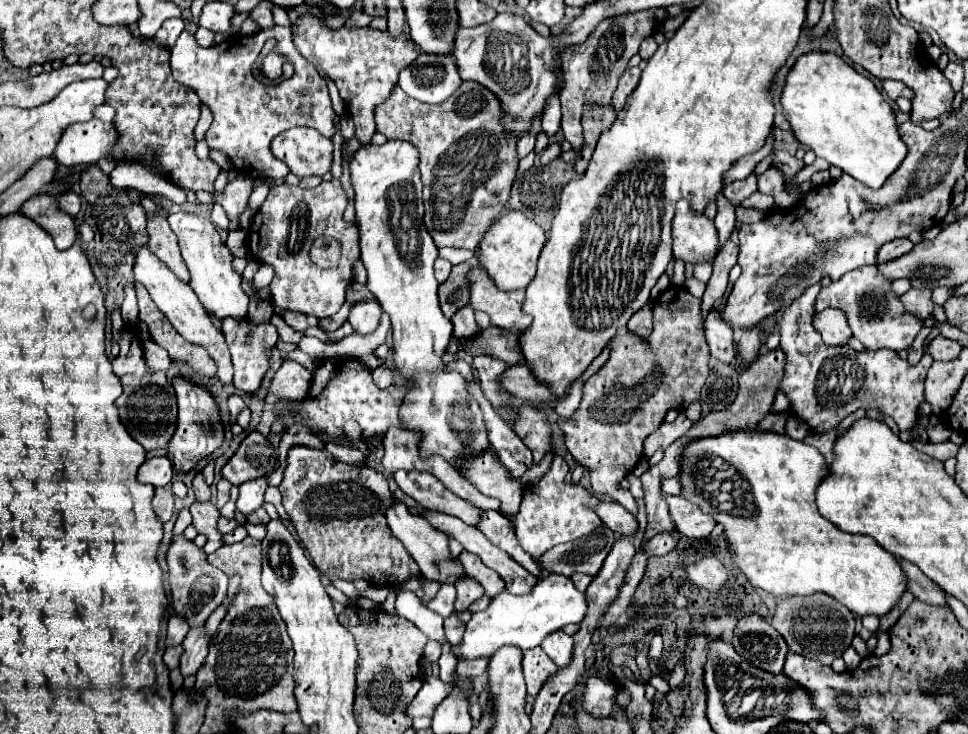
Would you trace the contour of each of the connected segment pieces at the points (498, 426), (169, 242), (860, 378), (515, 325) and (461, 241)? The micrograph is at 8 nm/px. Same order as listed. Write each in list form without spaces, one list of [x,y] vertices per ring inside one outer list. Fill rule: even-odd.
[[[466,381],[468,395],[480,403],[482,415],[484,415],[484,425],[488,431],[488,441],[492,449],[498,453],[500,461],[510,469],[510,473],[520,479],[526,469],[534,463],[532,451],[520,441],[520,437],[492,411],[492,405],[488,405],[488,399],[484,399],[484,393],[480,391],[480,385],[476,381]]]
[[[160,207],[160,211],[156,215],[148,215],[148,247],[154,255],[158,255],[172,271],[178,279],[188,283],[188,269],[186,263],[180,257],[178,251],[178,241],[176,235],[172,233],[172,229],[168,227],[168,211],[164,207]]]
[[[812,285],[804,291],[778,319],[778,331],[782,333],[782,351],[786,353],[786,375],[780,389],[788,393],[792,413],[804,419],[812,431],[826,433],[856,409],[878,407],[884,415],[890,415],[900,431],[906,431],[918,423],[916,411],[924,401],[924,379],[932,357],[926,353],[918,365],[908,365],[896,351],[854,351],[850,347],[828,347],[822,343],[820,333],[812,329],[814,299],[820,285]]]
[[[476,267],[468,273],[468,289],[470,289],[470,305],[476,311],[488,313],[494,327],[518,333],[532,323],[532,317],[526,317],[520,311],[524,301],[524,289],[500,291],[488,279],[482,267]]]
[[[464,81],[456,93],[440,105],[420,103],[396,85],[392,95],[376,107],[376,131],[386,135],[386,139],[404,139],[410,141],[420,151],[420,173],[424,183],[424,225],[432,235],[436,247],[456,247],[474,251],[492,225],[492,221],[500,215],[502,207],[510,197],[512,181],[518,173],[518,151],[516,139],[504,131],[504,111],[500,109],[500,101],[492,91],[488,91],[480,83]]]

